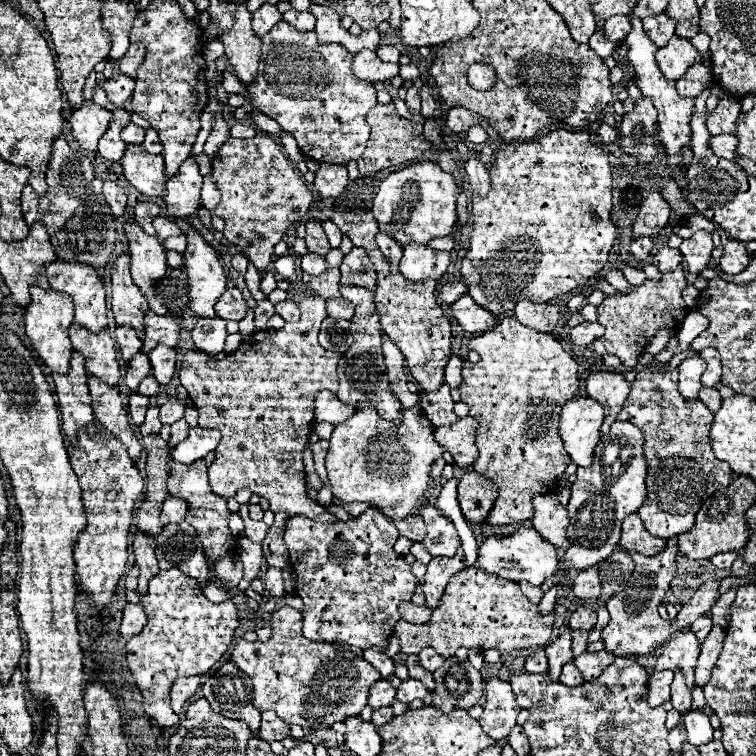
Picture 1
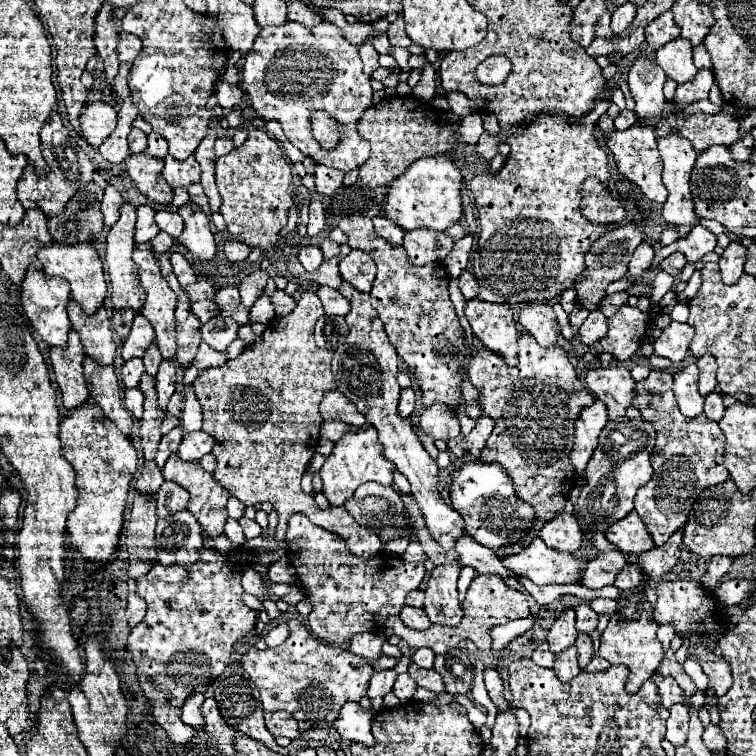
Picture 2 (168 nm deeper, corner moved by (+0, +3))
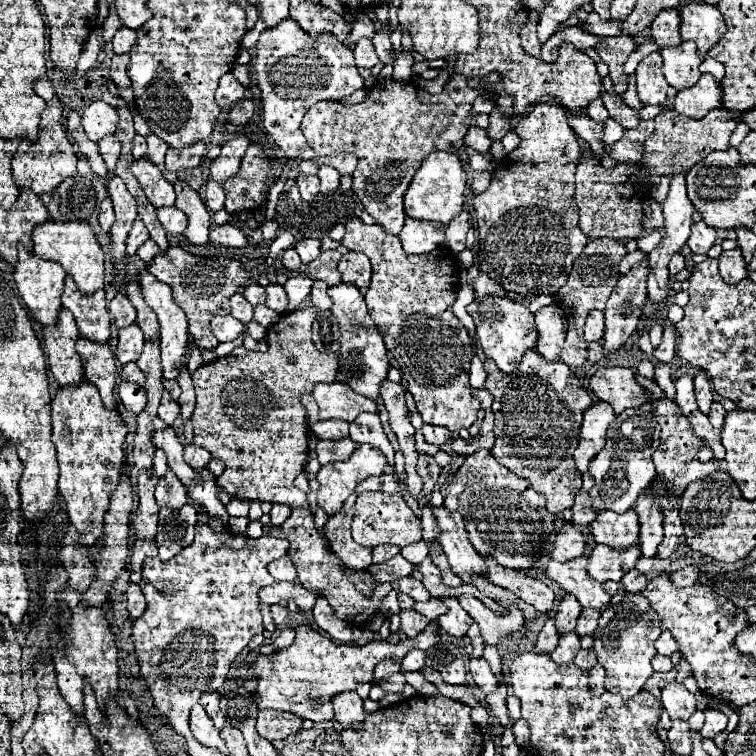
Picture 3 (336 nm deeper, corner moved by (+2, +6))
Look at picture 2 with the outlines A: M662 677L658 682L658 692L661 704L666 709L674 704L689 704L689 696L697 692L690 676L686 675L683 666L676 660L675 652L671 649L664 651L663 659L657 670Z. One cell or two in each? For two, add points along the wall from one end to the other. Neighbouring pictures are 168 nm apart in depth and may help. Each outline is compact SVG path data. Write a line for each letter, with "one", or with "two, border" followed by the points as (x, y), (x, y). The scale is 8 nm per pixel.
A: two, border (664, 677), (669, 675), (688, 696)

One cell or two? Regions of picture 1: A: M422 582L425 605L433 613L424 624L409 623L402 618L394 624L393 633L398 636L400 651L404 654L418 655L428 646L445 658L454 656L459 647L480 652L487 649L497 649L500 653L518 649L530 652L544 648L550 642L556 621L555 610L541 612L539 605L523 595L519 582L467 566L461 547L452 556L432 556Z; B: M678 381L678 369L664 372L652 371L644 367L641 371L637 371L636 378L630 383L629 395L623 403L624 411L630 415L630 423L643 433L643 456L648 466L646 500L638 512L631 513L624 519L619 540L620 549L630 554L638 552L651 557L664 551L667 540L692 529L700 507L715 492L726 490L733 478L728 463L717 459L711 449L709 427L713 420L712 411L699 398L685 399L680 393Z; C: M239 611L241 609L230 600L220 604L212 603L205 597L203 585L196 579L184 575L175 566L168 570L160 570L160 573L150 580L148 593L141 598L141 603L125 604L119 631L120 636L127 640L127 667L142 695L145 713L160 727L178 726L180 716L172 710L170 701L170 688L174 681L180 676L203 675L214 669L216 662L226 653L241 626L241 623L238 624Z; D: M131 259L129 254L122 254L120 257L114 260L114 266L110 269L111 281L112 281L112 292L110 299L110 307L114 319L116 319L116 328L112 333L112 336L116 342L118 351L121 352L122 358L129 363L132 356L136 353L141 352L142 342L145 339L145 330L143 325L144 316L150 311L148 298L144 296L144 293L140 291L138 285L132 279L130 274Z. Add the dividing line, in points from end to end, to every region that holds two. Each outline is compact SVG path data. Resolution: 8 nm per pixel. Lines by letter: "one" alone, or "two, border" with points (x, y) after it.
A: two, border (466, 566), (458, 570), (448, 580), (434, 610)
B: two, border (638, 512), (637, 514), (642, 523), (653, 534), (661, 536), (666, 540)
C: two, border (141, 603), (146, 615), (146, 622), (138, 634), (131, 636), (127, 640)
D: two, border (117, 326), (129, 325), (141, 342)

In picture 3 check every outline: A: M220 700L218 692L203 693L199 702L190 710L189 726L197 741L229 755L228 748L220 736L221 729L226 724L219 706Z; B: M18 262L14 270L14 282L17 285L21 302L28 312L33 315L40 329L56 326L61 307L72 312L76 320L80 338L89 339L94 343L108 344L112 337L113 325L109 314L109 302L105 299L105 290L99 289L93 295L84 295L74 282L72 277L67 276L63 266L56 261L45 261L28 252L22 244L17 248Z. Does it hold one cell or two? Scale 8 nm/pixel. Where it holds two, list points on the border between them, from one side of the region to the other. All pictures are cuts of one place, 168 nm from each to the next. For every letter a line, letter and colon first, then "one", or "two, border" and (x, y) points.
A: two, border (199, 702), (213, 726), (219, 732)
B: two, border (67, 276), (64, 279), (60, 298), (60, 302), (63, 305)

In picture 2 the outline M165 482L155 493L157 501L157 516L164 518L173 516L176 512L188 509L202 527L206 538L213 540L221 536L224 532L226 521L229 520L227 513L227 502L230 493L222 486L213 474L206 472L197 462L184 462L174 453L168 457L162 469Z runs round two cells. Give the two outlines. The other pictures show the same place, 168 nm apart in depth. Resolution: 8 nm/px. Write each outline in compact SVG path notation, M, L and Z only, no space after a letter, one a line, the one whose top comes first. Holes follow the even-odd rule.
M174 453L168 457L165 462L164 469L162 469L164 479L176 482L182 488L185 488L190 493L190 501L188 503L188 511L196 517L202 531L206 538L213 540L221 536L224 532L226 521L229 520L227 513L227 502L230 499L230 493L222 486L213 474L206 472L202 466L197 462L184 462Z
M165 480L158 488L158 492L155 493L157 501L157 516L164 518L167 516L173 516L176 512L181 512L187 509L190 501L190 493L176 484Z

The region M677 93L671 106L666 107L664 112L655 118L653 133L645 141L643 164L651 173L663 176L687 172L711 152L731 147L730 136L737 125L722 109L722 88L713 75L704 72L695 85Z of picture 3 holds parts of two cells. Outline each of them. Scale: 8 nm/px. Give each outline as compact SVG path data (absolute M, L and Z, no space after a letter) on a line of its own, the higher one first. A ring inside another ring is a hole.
M707 72L692 87L677 92L671 101L673 111L687 117L700 119L713 110L722 109L723 94L720 82Z
M668 106L655 118L653 133L645 141L643 164L651 173L663 176L681 173L681 171L687 172L711 152L731 147L730 136L735 131L736 125L735 120L730 118L724 109L710 111L705 117L695 119L677 114L672 106Z

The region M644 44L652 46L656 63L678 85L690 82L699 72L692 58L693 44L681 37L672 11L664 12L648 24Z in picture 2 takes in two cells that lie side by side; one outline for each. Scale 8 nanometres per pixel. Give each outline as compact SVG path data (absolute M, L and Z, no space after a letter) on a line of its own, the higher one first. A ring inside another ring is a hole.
M667 11L657 16L645 29L644 44L652 46L652 52L681 37L680 28L674 21L672 11Z
M679 37L653 52L653 57L666 76L680 85L690 82L699 72L692 58L692 48L689 40Z

